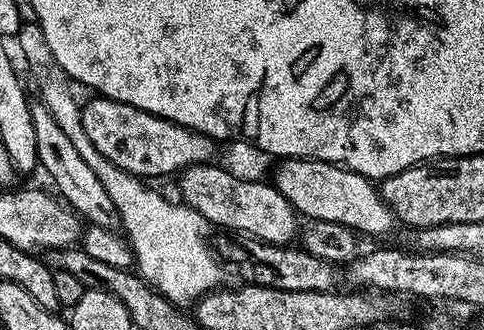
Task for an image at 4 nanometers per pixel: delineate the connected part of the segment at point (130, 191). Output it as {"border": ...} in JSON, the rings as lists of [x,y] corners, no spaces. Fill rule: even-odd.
{"border":[[[39,24],[22,25],[19,28],[17,44],[27,60],[28,67],[31,68],[32,75],[35,76],[35,85],[39,88],[38,100],[42,101],[45,107],[49,107],[53,119],[57,119],[61,131],[65,131],[66,137],[73,142],[73,147],[77,147],[81,159],[89,163],[93,175],[97,175],[105,191],[109,191],[109,199],[113,199],[113,207],[117,207],[119,212],[122,232],[135,253],[134,268],[139,277],[165,300],[178,307],[187,307],[187,304],[190,306],[207,293],[226,286],[228,270],[217,256],[213,245],[207,242],[207,236],[213,232],[211,222],[188,205],[162,197],[157,190],[147,186],[150,184],[109,163],[109,159],[105,159],[105,155],[101,155],[101,151],[93,147],[93,142],[81,123],[83,110],[81,101],[75,98],[75,93],[71,90],[73,82],[57,63],[57,59],[53,59],[53,51],[49,51],[49,43],[45,43],[45,31],[41,31]]]}

